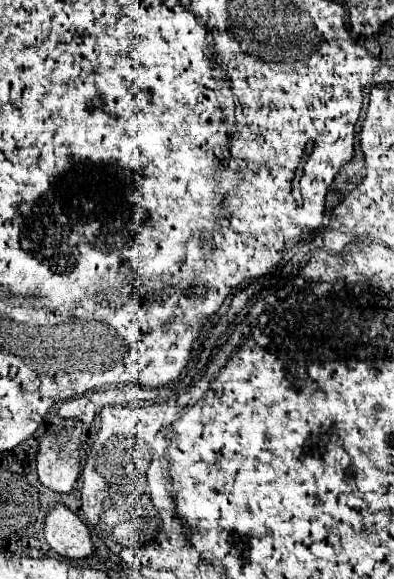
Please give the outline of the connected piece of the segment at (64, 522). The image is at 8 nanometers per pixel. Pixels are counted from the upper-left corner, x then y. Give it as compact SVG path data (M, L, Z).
M55 505L45 517L45 539L65 559L85 559L97 549L87 525L63 505Z

